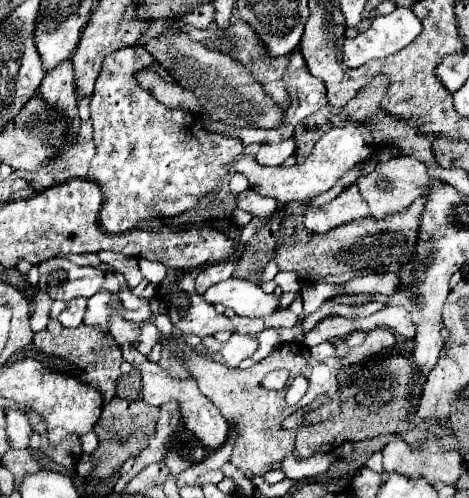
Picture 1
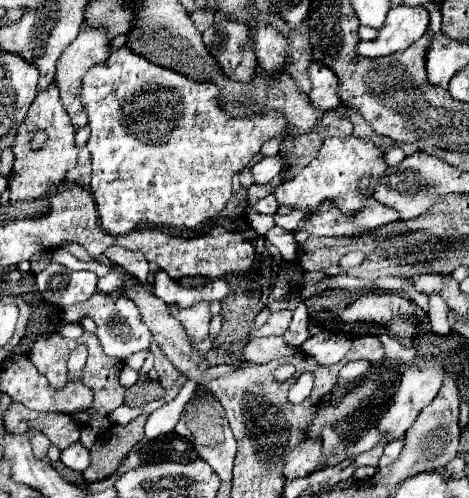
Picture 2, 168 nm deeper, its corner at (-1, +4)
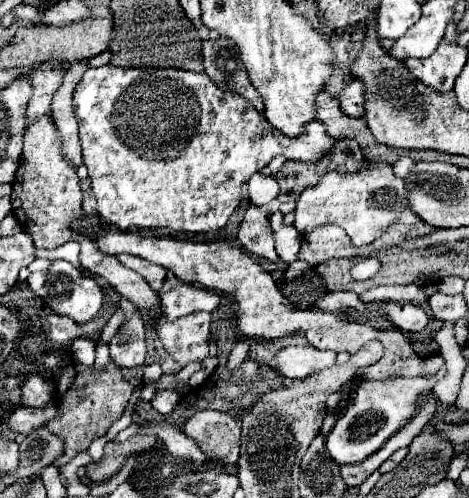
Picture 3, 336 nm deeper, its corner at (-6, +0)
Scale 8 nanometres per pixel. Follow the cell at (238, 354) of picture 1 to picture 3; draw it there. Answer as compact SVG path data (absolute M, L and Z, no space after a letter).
M288 346L278 350L270 364L286 378L306 378L316 370L330 368L334 360L336 354L330 350L318 350L314 346Z

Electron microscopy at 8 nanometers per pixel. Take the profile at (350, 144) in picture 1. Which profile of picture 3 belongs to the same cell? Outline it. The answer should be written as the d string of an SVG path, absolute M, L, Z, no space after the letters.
M364 160L358 172L340 174L338 170L332 170L326 172L316 186L306 188L296 200L294 226L300 234L308 234L314 226L338 224L348 232L354 246L364 246L374 242L384 228L394 224L406 206L404 180L394 174L392 164Z

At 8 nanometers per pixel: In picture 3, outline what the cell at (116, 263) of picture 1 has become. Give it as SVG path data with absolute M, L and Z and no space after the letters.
M118 254L116 258L118 258L126 268L130 268L130 270L142 274L144 280L150 284L152 290L158 292L158 290L162 288L162 282L164 282L164 278L166 278L166 270L164 270L162 266L152 264L152 262L144 260L144 258L132 256L132 254Z

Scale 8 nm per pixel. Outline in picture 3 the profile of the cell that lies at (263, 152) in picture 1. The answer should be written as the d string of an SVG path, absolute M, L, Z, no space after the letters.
M256 172L248 180L248 192L250 192L250 202L252 204L264 206L280 194L280 184L278 184L276 176L264 176L264 174Z

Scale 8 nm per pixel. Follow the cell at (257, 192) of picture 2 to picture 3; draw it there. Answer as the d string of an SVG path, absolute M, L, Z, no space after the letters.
M254 204L248 206L244 220L240 224L238 240L246 250L258 256L264 256L272 262L280 260L274 250L274 232L272 232L272 226L268 222L268 214L264 208L258 208Z

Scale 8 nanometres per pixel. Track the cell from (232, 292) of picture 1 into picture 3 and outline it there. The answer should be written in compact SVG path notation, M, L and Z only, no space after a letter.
M180 284L162 296L162 308L164 316L168 320L176 320L194 312L212 312L220 304L220 294L206 290L206 288L196 288L190 284Z

